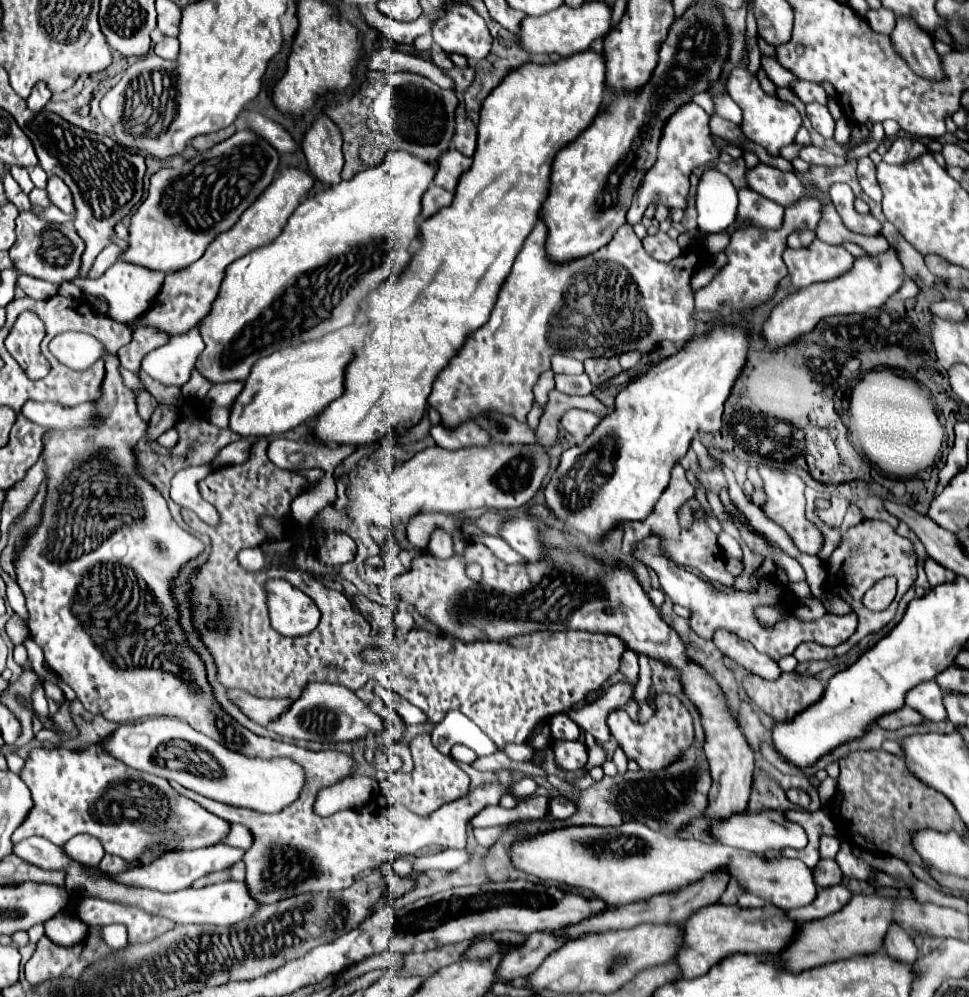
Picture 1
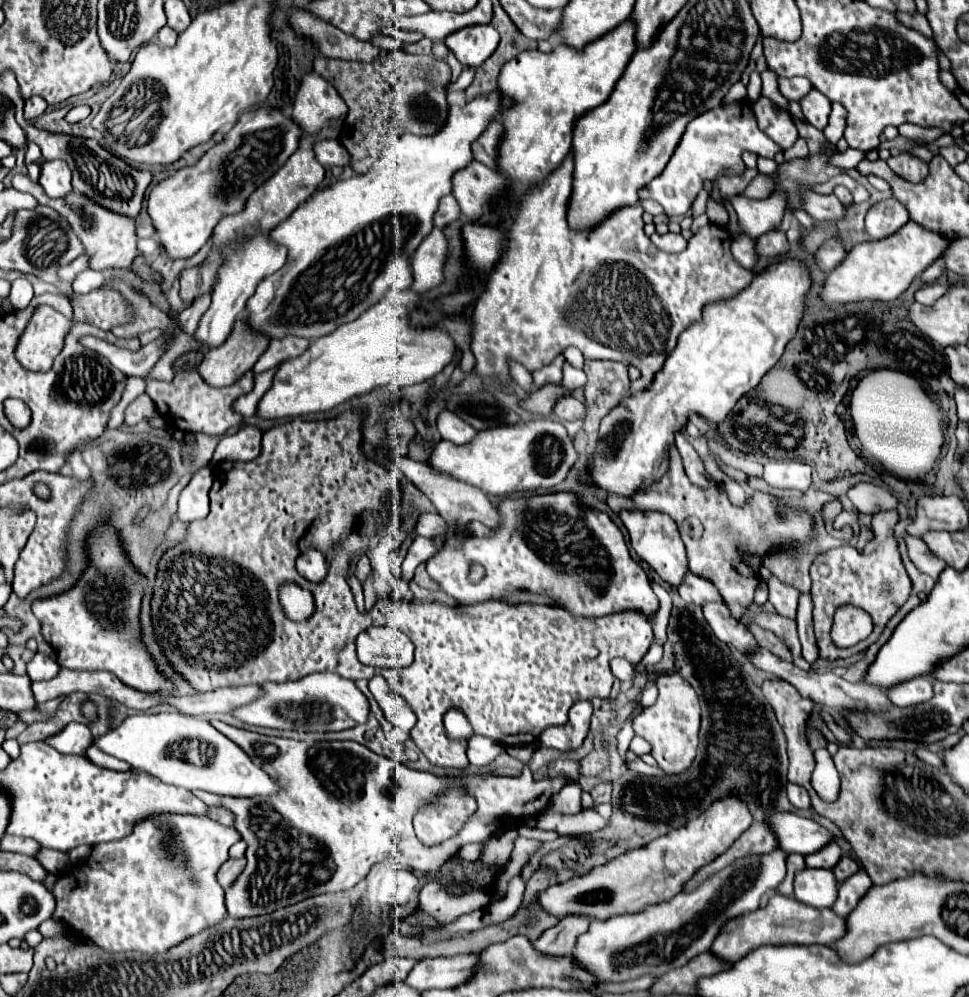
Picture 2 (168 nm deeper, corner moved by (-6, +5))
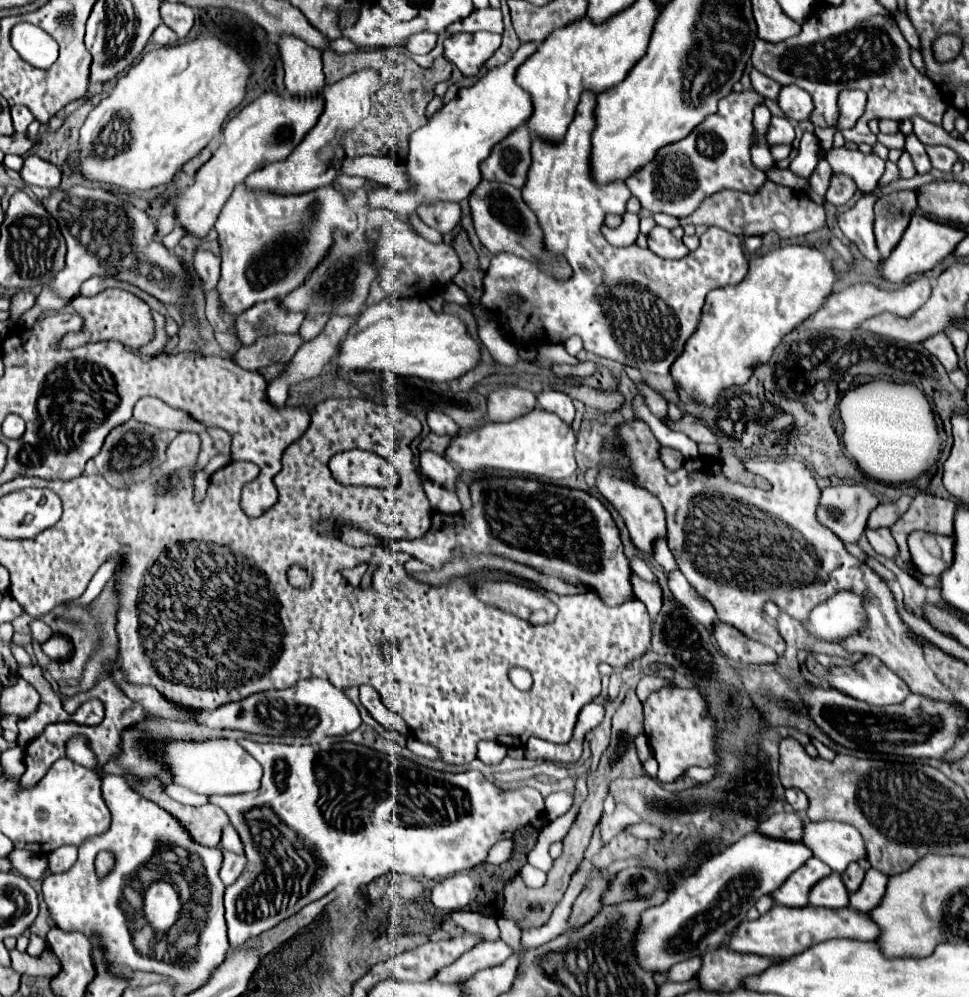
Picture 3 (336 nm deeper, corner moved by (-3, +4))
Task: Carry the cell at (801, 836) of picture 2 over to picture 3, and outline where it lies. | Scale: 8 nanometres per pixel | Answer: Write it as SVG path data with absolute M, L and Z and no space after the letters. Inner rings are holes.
M804 821L804 835L802 835L800 841L812 851L814 857L822 859L836 873L842 873L848 867L848 863L866 857L862 835L854 827L838 823L838 821L820 821L820 823Z

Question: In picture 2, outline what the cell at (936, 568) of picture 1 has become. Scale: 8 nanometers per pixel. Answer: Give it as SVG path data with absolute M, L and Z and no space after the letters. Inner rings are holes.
M905 534L903 540L907 544L907 554L909 554L911 562L917 566L917 570L927 574L927 576L931 576L933 580L937 580L947 564L939 562L939 558L935 558L931 554L931 550L927 550L927 546L925 546L925 542L921 542L921 538Z

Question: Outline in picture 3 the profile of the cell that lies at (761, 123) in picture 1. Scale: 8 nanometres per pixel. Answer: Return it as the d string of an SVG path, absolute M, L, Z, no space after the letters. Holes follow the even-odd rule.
M772 117L768 131L766 131L768 145L792 145L794 141L794 127L784 117Z

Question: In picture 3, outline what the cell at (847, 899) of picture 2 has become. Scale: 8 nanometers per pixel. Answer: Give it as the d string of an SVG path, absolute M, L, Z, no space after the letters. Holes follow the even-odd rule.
M868 869L864 883L860 885L860 891L850 893L850 907L860 913L872 911L872 907L876 907L882 899L886 891L886 883L888 883L888 877L884 873L876 869Z

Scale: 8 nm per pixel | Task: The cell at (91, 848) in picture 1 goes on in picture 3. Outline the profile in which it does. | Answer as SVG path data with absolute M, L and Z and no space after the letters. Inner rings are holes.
M14 849L10 853L10 861L12 861L12 867L28 879L42 879L44 871L48 869L48 857L46 855L36 855L34 851Z

